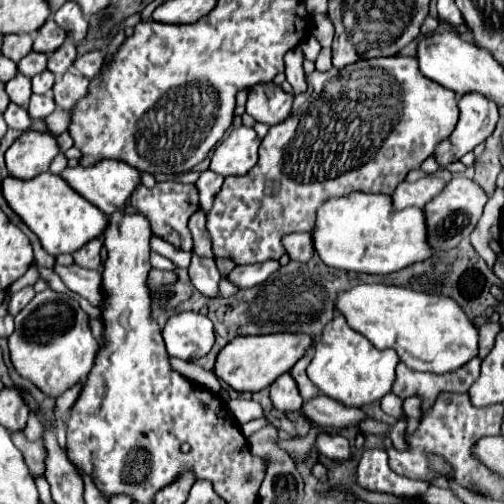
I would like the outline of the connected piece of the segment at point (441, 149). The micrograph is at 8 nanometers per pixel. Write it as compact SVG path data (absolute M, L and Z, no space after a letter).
M465 93L457 101L459 123L455 131L437 145L437 161L441 167L459 161L465 153L483 143L497 125L497 105L479 93Z

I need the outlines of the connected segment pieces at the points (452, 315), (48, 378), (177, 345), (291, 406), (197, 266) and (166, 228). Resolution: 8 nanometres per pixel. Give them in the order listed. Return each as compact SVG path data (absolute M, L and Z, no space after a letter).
M357 285L337 295L337 313L377 349L395 349L399 359L417 371L445 373L477 355L477 329L461 307L445 295L427 295L397 285Z
M51 289L37 293L35 299L15 317L15 331L9 337L9 355L15 371L51 399L63 395L89 375L97 347L87 313L75 299Z
M183 311L169 317L163 327L163 339L171 357L185 361L201 359L215 343L213 323L201 313Z
M281 375L277 377L271 387L269 387L269 399L273 403L275 409L287 413L287 411L299 411L301 409L301 395L297 391L297 385L293 383L293 379L289 379L289 375Z
M193 253L193 259L191 259L191 265L187 271L189 271L189 279L197 291L201 291L207 297L217 297L217 285L221 281L221 273L215 267L215 259L197 257Z
M165 181L165 183L157 183L153 189L147 187L139 187L133 193L133 199L127 205L127 213L141 213L149 219L151 225L151 233L159 239L165 239L167 243L175 245L177 249L183 251L191 251L193 249L193 241L189 239L189 215L193 215L193 211L197 211L199 207L199 193L195 185L183 185L183 183L173 183L173 181Z

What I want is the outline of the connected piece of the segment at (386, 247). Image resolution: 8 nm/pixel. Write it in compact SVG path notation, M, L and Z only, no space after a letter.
M353 191L343 197L331 197L317 211L313 227L313 247L329 267L357 273L395 273L403 267L425 261L433 255L425 247L425 219L421 209L397 211L389 195L371 195Z

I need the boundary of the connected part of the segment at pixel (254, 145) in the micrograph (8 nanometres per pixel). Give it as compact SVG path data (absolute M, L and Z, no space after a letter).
M241 125L233 129L229 137L225 137L213 151L211 171L229 177L229 175L245 175L257 163L259 137L251 127Z

